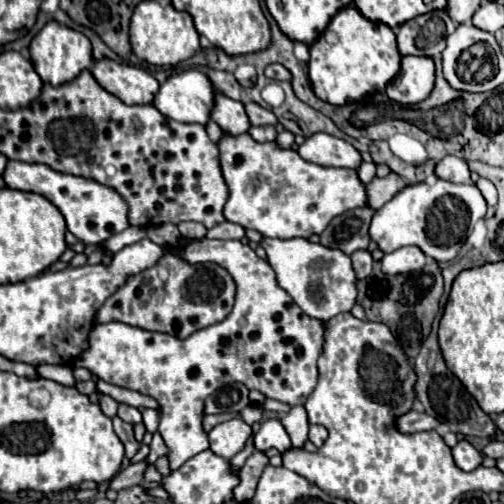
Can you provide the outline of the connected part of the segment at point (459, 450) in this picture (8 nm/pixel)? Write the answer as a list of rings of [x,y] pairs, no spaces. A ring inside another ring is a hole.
[[[459,440],[457,446],[451,448],[451,452],[453,452],[455,464],[465,472],[475,470],[477,466],[481,466],[481,452],[477,452],[467,440]]]

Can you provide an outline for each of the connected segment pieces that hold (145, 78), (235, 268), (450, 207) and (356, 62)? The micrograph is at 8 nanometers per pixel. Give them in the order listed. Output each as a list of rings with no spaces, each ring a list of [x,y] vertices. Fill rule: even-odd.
[[[107,58],[95,64],[93,76],[107,92],[125,104],[151,104],[155,92],[159,92],[159,82],[145,70]]]
[[[205,237],[189,242],[185,248],[181,248],[181,256],[191,264],[215,262],[233,276],[237,284],[237,296],[235,296],[235,306],[231,314],[223,322],[217,322],[199,332],[193,332],[185,340],[179,340],[163,332],[147,332],[143,328],[135,328],[123,322],[97,324],[91,330],[89,348],[75,362],[75,366],[87,368],[89,372],[93,372],[95,376],[99,376],[109,384],[137,390],[159,402],[161,406],[159,434],[163,436],[169,448],[167,456],[169,456],[171,470],[179,468],[191,456],[209,448],[207,432],[203,430],[203,400],[211,392],[215,392],[215,388],[229,382],[241,382],[249,390],[255,388],[263,392],[267,398],[285,402],[289,406],[305,404],[307,396],[313,392],[317,384],[317,358],[323,348],[323,324],[315,318],[309,318],[291,300],[291,296],[277,284],[277,276],[273,268],[265,260],[261,260],[253,248],[243,246],[241,240],[214,240]]]
[[[437,180],[435,184],[407,184],[407,188],[399,190],[387,204],[383,204],[383,208],[375,210],[369,236],[383,254],[403,246],[417,246],[429,258],[449,262],[455,260],[469,230],[485,216],[485,212],[485,198],[475,184],[453,184],[445,180]]]
[[[355,6],[339,10],[325,32],[309,48],[309,80],[315,94],[333,104],[343,106],[357,102],[367,94],[383,92],[387,84],[399,74],[401,54],[395,44],[395,34],[387,24],[367,20]]]

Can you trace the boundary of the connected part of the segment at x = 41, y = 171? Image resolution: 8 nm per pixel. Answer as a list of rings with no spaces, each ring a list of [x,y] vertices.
[[[17,160],[7,162],[3,180],[13,190],[35,192],[35,194],[45,196],[49,202],[53,202],[59,208],[59,212],[65,216],[69,232],[73,232],[83,244],[99,244],[107,240],[111,234],[121,232],[129,226],[125,200],[113,188],[107,188],[95,180],[61,174],[61,172],[51,170],[45,164],[25,164]]]

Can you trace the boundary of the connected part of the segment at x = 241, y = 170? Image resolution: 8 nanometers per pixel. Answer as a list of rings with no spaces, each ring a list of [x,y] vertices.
[[[223,134],[219,146],[221,154],[221,168],[225,182],[229,186],[229,200],[225,204],[225,220],[237,222],[243,228],[255,228],[263,236],[271,238],[309,238],[313,234],[321,234],[327,224],[343,214],[345,210],[359,208],[367,202],[365,196],[365,184],[359,180],[355,170],[347,168],[321,168],[317,164],[311,164],[303,160],[295,150],[281,150],[275,146],[275,142],[259,144],[249,134],[241,136],[229,136]]]

